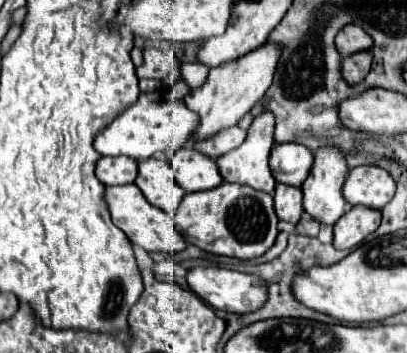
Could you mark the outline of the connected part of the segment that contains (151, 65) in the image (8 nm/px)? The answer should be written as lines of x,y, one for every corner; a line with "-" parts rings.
169,41
144,48
144,63
136,69
138,79
157,79
166,87
172,87
180,77
178,59

